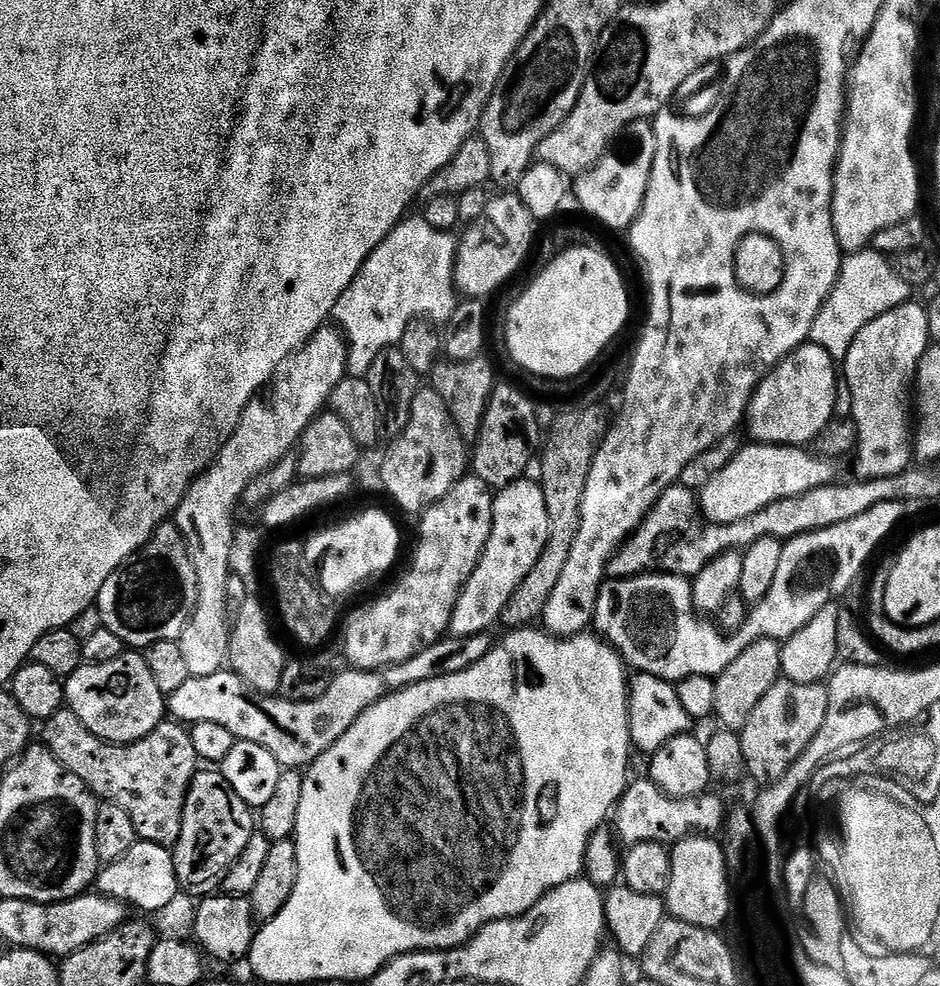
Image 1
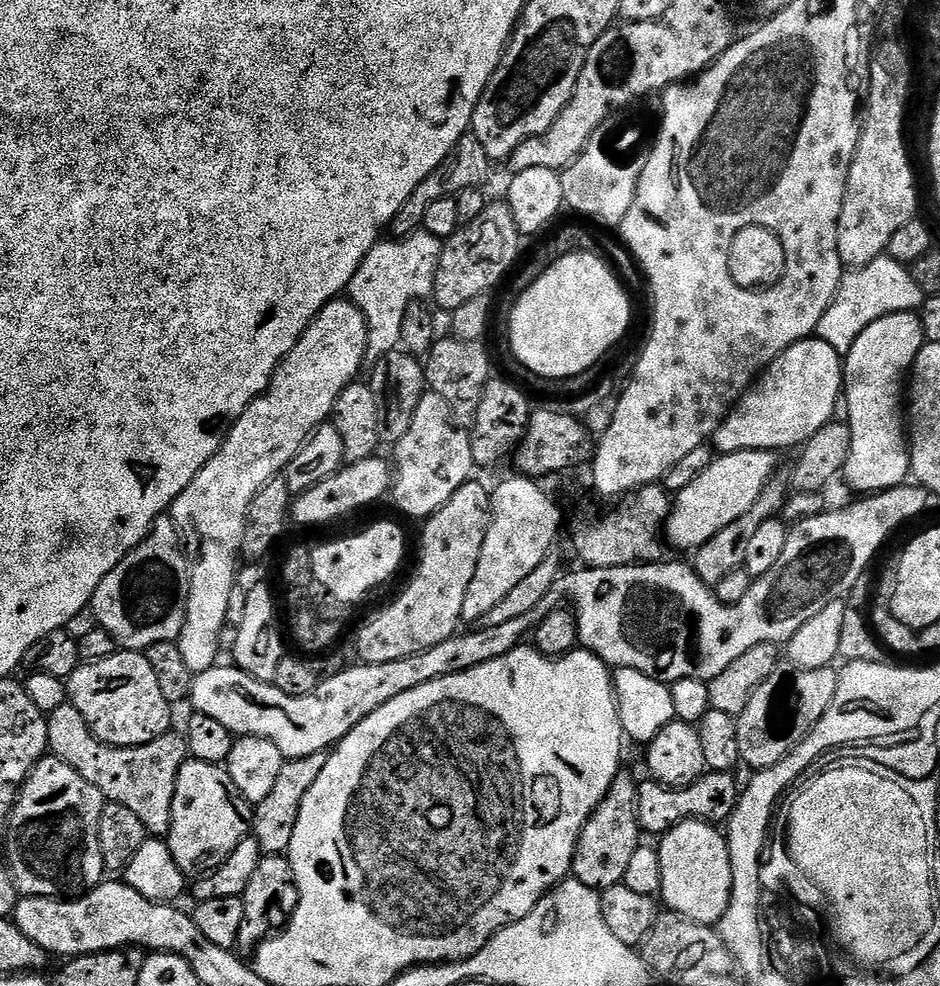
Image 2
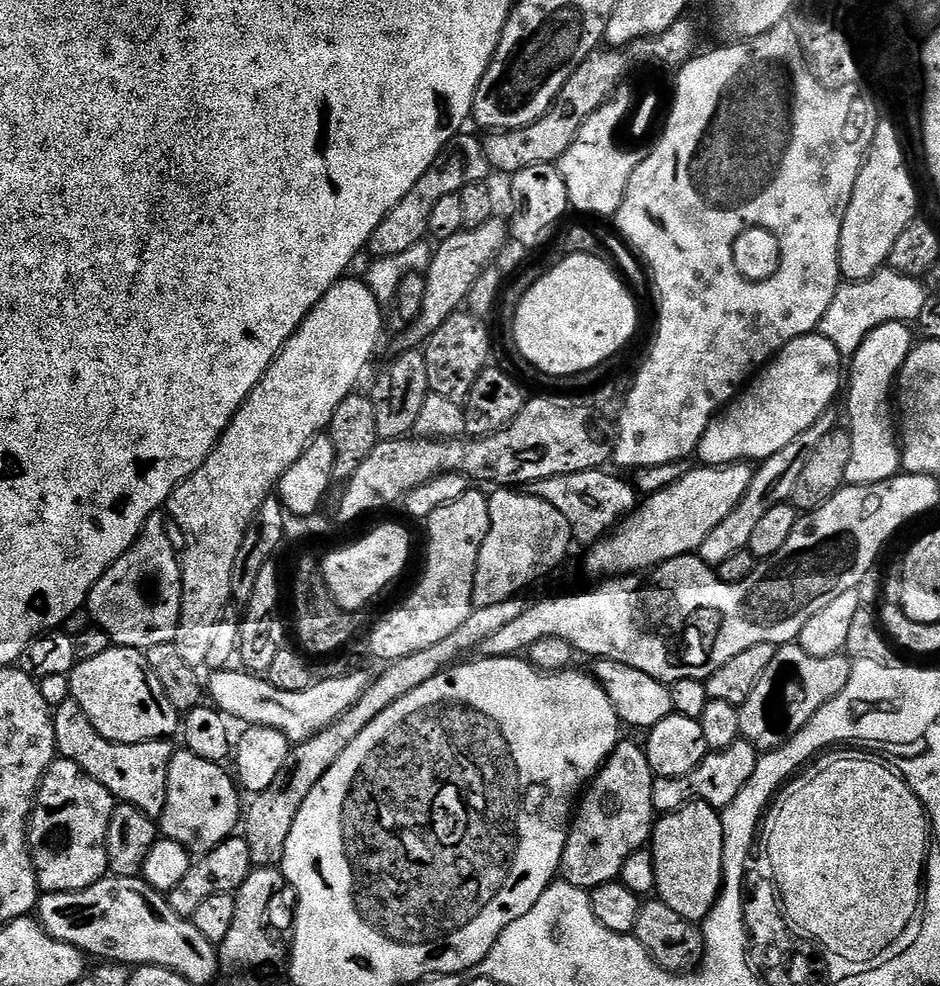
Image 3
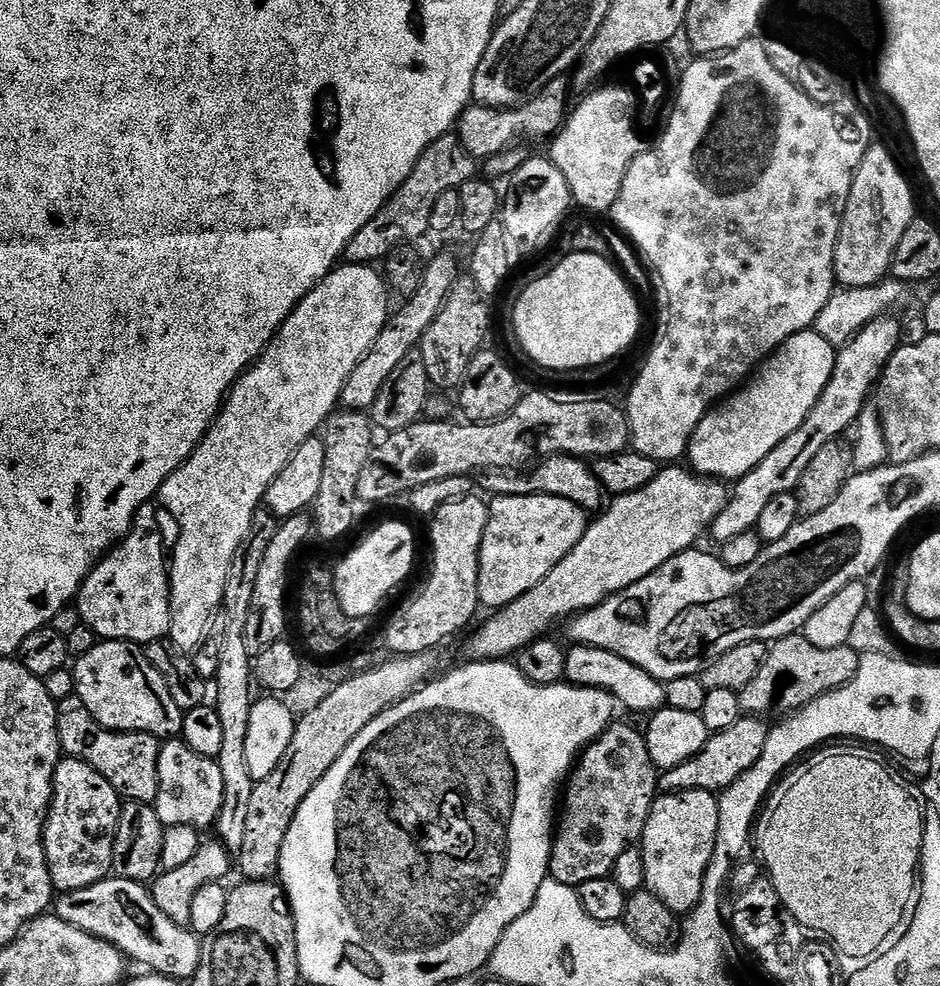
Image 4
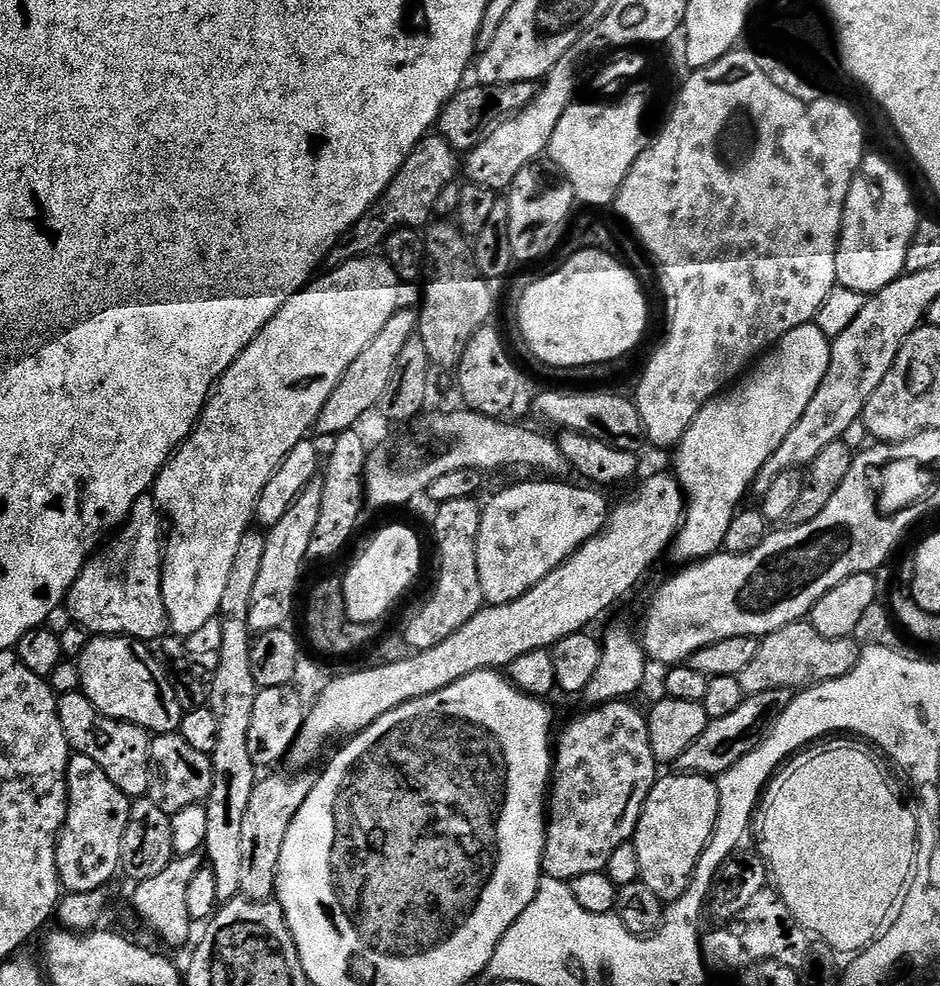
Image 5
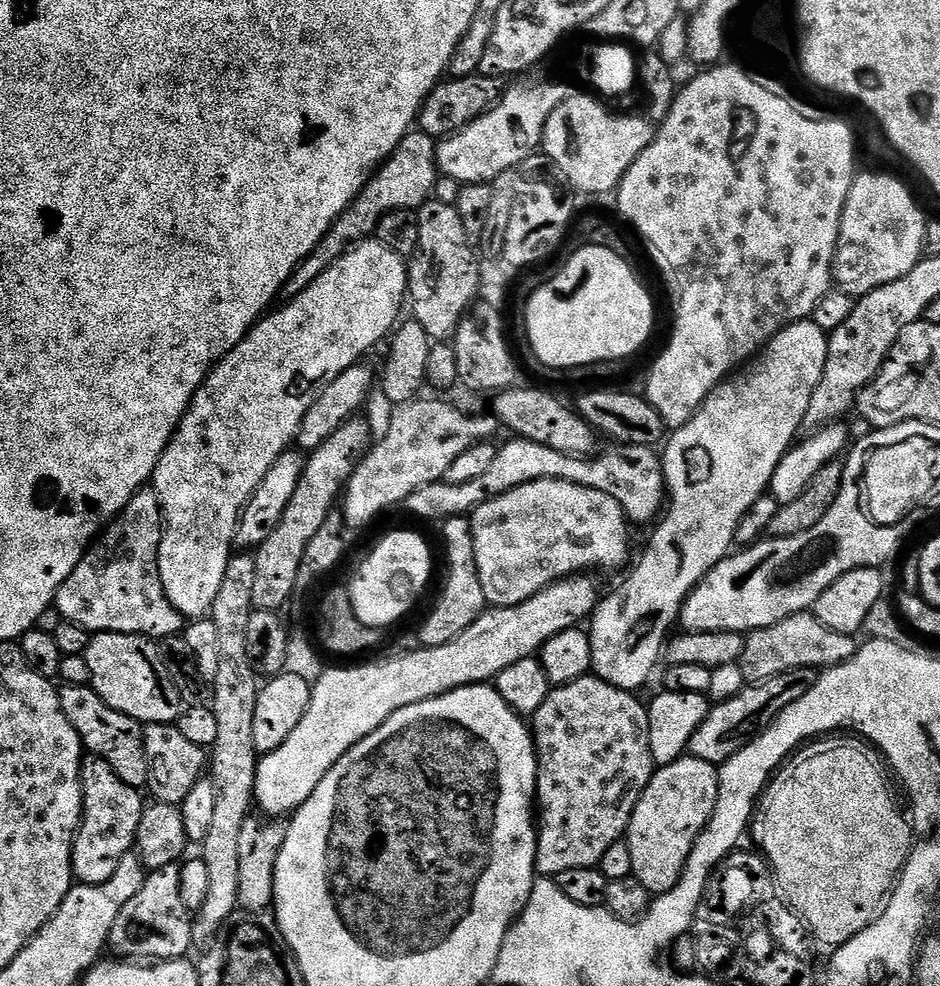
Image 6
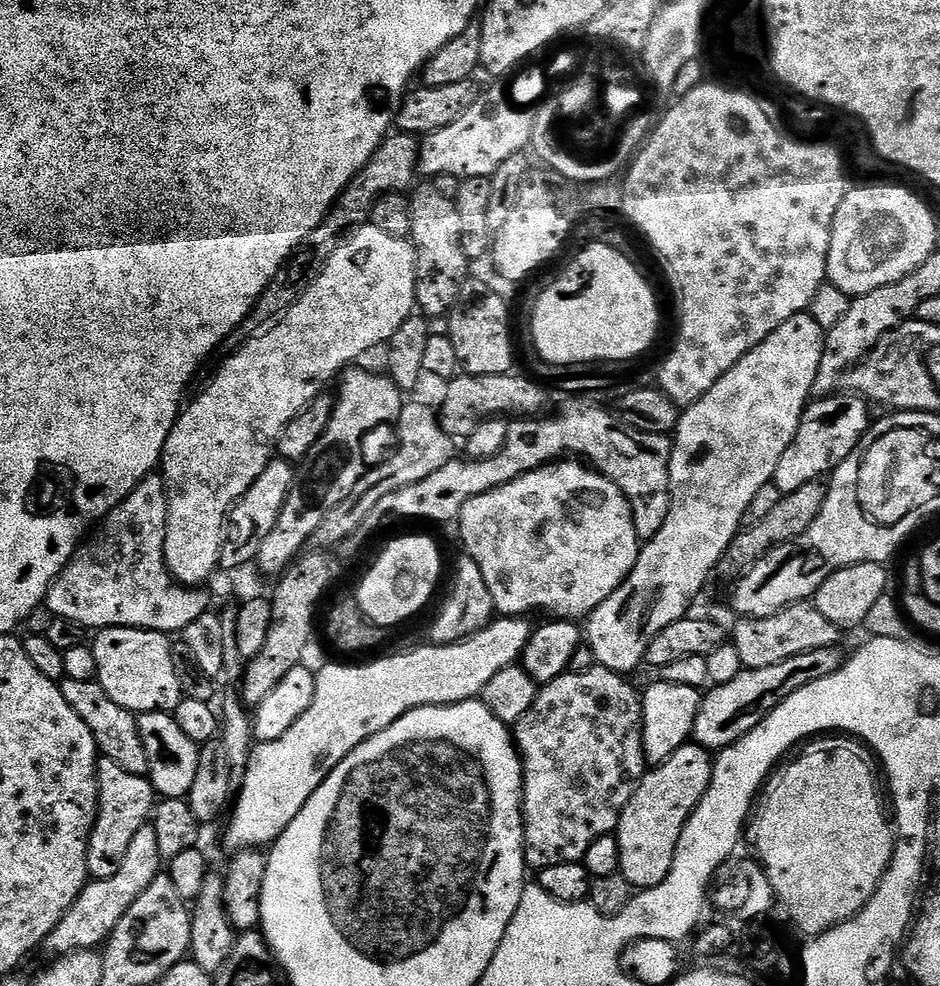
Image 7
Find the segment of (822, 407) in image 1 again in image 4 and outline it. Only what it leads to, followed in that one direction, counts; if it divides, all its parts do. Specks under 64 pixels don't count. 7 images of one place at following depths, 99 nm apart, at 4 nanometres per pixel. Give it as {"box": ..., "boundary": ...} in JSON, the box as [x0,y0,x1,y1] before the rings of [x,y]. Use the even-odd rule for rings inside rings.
{"box":[686,330,837,482],"boundary":[[[814,330],[791,336],[764,361],[759,371],[739,391],[729,395],[722,406],[713,407],[702,418],[688,443],[686,460],[689,460],[687,463],[691,471],[701,477],[719,478],[724,482],[735,482],[750,474],[750,470],[754,470],[754,466],[758,466],[758,462],[762,462],[762,458],[766,458],[766,454],[770,454],[770,450],[774,450],[778,442],[790,438],[790,434],[794,434],[794,430],[798,430],[798,426],[806,422],[806,414],[814,410],[822,390],[826,390],[826,382],[830,382],[834,374],[836,354],[837,349],[832,348],[830,342],[826,342],[826,338],[822,338],[822,334]]]}

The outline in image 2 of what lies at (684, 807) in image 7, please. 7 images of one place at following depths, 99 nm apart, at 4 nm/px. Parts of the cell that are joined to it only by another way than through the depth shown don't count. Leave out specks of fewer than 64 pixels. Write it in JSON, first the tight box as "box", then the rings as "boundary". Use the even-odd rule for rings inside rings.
{"box":[658,820,732,925],"boundary":[[[687,820],[659,837],[658,847],[662,858],[662,890],[659,899],[662,904],[664,900],[663,907],[667,911],[677,912],[690,922],[719,925],[732,901],[732,867],[727,835],[707,820]]]}

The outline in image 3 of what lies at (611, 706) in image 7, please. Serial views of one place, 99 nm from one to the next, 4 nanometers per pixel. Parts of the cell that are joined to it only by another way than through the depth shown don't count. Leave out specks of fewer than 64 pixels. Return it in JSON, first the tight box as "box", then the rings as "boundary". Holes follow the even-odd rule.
{"box":[559,738,657,890],"boundary":[[[628,738],[621,739],[578,801],[574,819],[568,829],[564,853],[560,859],[559,875],[563,883],[591,890],[603,884],[619,881],[626,858],[630,858],[634,850],[645,847],[651,841],[654,827],[652,795],[656,779],[657,777],[652,775],[652,767],[643,747]]]}

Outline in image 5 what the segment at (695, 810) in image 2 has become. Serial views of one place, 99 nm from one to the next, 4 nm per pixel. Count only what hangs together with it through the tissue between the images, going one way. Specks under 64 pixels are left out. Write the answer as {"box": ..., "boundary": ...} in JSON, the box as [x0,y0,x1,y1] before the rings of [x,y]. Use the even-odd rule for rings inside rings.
{"box":[675,688,793,777],"boundary":[[[787,688],[770,690],[757,696],[744,696],[741,705],[733,713],[717,720],[709,719],[706,730],[702,730],[702,734],[689,746],[686,754],[675,760],[675,767],[680,767],[677,769],[684,774],[720,777],[723,772],[733,768],[740,759],[753,752],[766,739],[772,730],[774,713],[783,710],[792,698],[793,693]]]}

